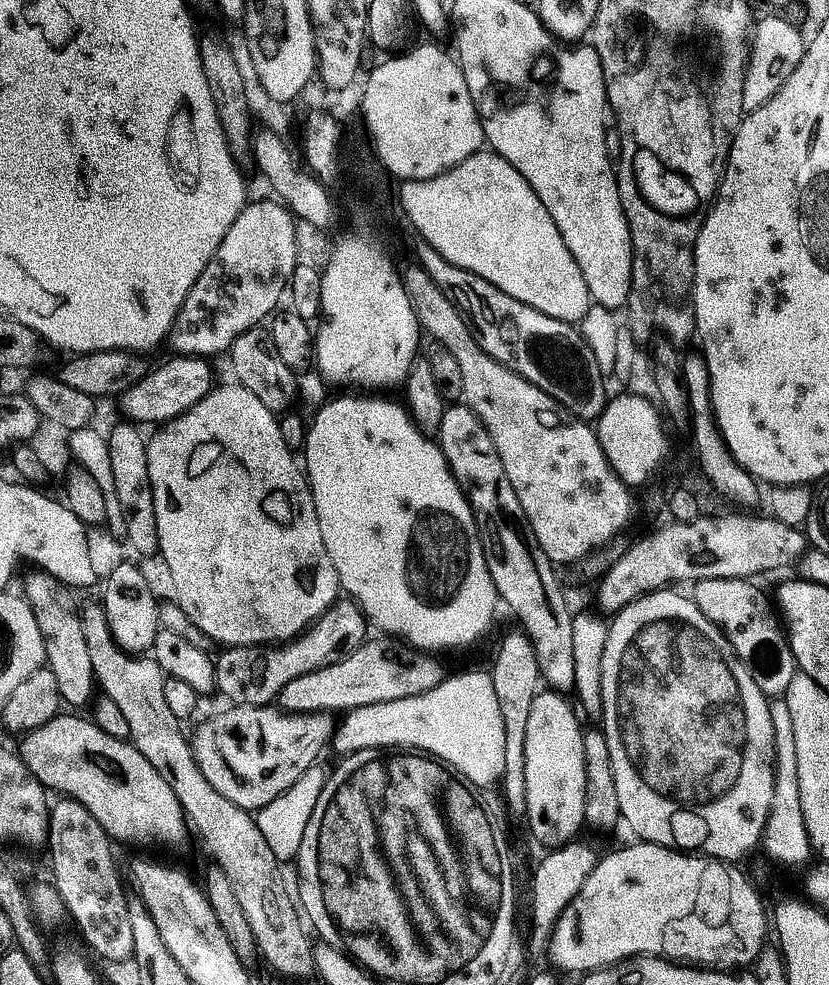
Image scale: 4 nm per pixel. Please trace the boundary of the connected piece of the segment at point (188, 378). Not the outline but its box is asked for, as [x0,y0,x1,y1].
[122,355,213,426]

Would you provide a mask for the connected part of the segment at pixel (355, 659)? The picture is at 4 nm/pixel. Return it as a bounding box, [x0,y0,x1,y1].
[278,638,446,714]

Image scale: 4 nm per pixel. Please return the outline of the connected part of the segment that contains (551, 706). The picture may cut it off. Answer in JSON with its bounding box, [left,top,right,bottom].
[526,690,587,850]

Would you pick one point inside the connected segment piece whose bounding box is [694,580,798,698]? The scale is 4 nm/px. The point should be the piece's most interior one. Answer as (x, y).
(736, 606)

